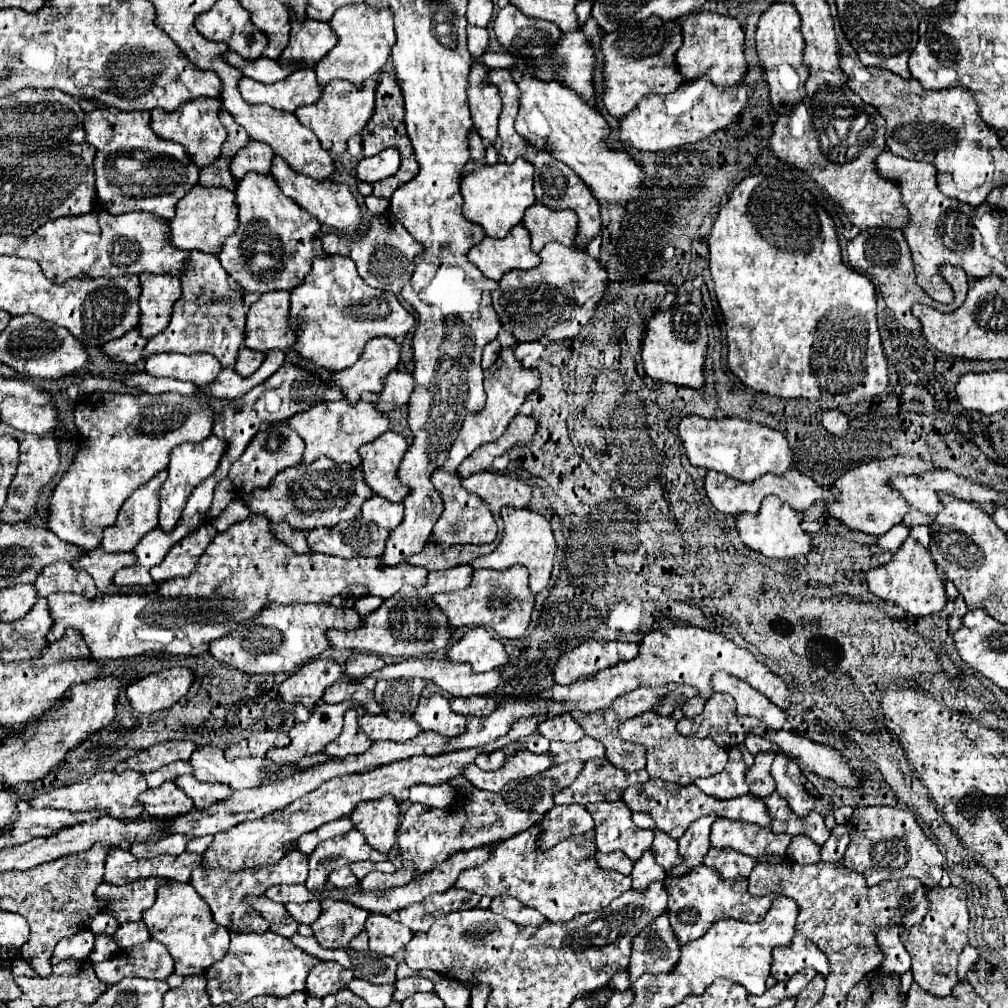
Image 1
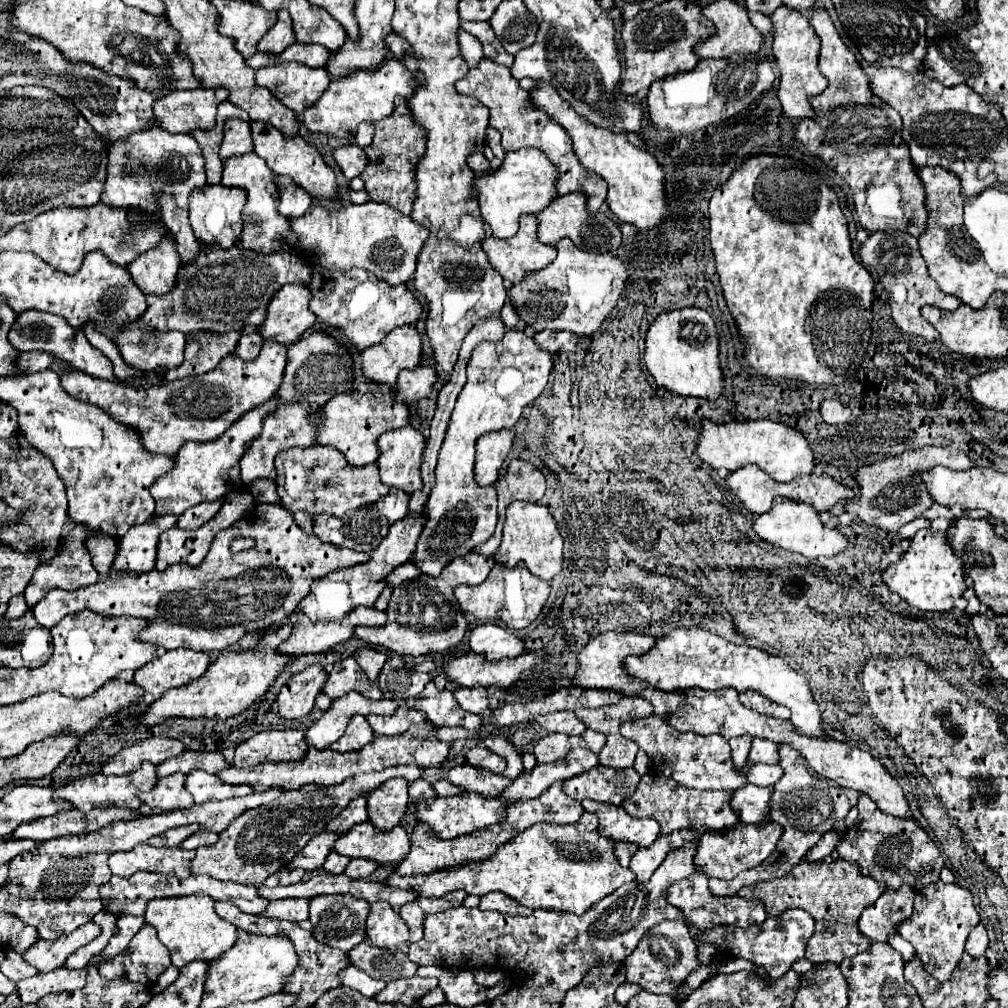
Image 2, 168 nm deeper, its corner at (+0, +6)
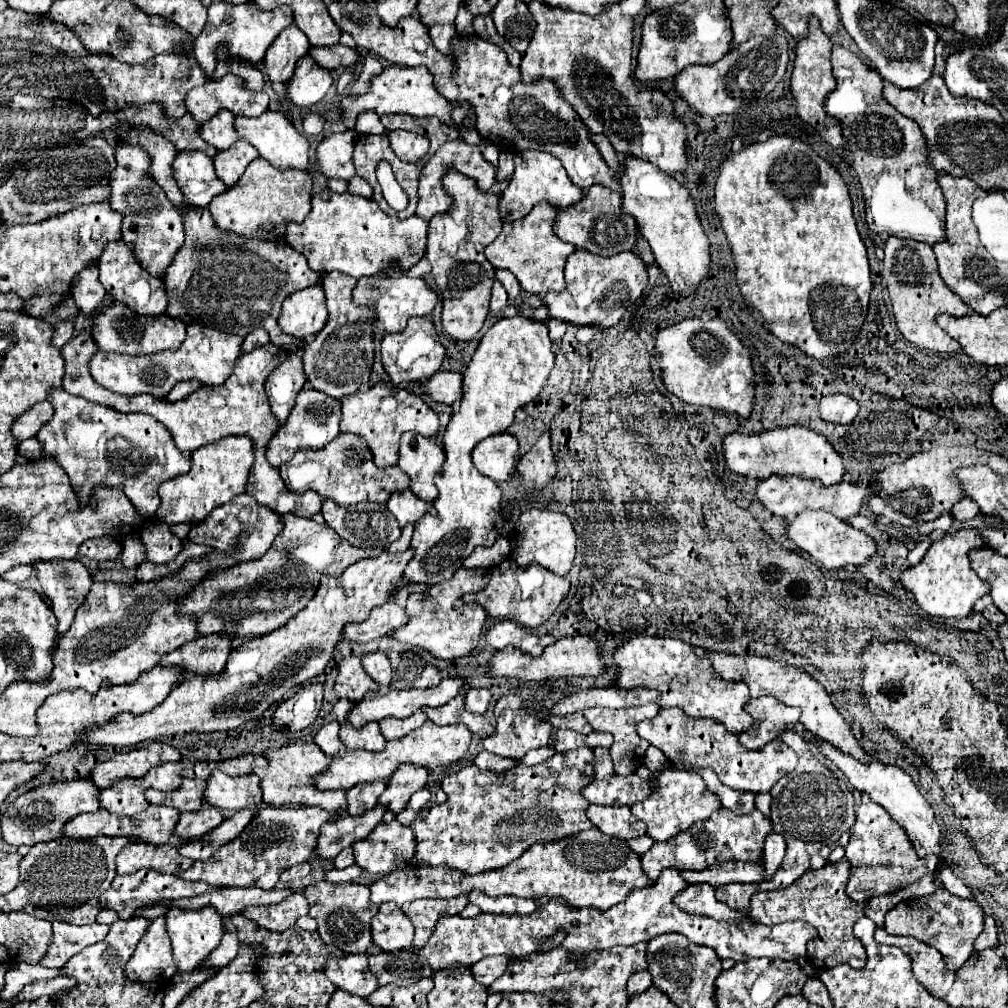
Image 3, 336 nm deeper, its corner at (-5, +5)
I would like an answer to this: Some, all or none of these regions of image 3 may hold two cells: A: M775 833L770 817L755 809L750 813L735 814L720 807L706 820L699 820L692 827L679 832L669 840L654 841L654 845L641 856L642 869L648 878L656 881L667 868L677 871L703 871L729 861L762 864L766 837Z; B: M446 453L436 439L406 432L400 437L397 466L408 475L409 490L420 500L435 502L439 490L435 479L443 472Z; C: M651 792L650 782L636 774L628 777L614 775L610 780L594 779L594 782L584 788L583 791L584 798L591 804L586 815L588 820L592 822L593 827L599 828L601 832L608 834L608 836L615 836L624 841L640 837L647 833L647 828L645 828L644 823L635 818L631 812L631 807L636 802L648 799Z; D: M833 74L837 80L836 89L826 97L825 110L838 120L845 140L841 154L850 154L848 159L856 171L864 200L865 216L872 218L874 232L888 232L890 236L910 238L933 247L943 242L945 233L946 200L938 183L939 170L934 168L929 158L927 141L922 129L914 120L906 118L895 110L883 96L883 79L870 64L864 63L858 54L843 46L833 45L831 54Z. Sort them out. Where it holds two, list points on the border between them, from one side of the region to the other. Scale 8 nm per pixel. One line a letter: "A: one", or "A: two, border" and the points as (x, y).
A: one
B: one
C: two, border (591, 805), (611, 805), (630, 807)
D: one

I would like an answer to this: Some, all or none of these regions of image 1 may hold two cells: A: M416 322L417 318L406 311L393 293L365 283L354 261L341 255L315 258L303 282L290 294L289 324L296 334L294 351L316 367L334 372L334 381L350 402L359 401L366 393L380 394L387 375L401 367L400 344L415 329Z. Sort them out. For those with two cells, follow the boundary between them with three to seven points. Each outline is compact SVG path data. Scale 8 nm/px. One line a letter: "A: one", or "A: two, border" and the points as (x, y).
A: two, border (400, 343), (390, 336), (374, 336), (363, 346), (362, 353), (350, 366), (334, 372)

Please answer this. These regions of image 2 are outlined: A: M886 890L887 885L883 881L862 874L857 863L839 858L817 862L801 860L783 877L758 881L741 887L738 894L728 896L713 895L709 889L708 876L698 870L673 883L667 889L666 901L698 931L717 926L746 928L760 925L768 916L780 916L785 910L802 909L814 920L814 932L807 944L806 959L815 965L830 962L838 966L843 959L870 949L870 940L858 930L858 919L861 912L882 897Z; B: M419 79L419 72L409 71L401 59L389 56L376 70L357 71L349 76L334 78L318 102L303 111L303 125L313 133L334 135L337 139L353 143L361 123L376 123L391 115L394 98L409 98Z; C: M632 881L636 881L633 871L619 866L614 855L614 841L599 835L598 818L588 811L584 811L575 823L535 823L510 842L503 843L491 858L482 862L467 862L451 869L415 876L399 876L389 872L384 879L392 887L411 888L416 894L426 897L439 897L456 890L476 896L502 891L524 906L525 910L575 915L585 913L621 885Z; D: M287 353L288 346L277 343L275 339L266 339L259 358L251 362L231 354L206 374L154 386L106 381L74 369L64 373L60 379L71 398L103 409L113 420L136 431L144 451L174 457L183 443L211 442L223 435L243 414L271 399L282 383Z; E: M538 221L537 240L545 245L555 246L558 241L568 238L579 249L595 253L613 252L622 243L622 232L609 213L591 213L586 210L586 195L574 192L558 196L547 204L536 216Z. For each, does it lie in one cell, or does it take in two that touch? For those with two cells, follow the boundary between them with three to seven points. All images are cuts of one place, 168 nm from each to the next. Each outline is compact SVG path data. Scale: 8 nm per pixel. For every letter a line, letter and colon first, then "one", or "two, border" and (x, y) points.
A: two, border (738, 893), (747, 899), (757, 898), (764, 905), (768, 915)
B: one
C: one
D: one
E: one

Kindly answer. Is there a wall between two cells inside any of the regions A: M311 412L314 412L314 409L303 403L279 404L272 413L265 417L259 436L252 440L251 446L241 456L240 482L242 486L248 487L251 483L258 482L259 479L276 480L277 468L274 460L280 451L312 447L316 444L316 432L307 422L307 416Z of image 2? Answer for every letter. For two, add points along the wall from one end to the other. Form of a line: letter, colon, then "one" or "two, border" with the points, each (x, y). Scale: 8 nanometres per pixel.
A: one

